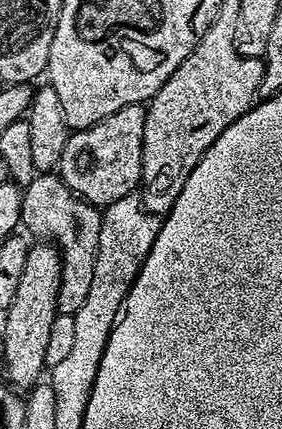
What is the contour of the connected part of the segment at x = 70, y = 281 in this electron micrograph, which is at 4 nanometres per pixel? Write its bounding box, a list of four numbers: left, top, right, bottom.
[21,174,102,316]

